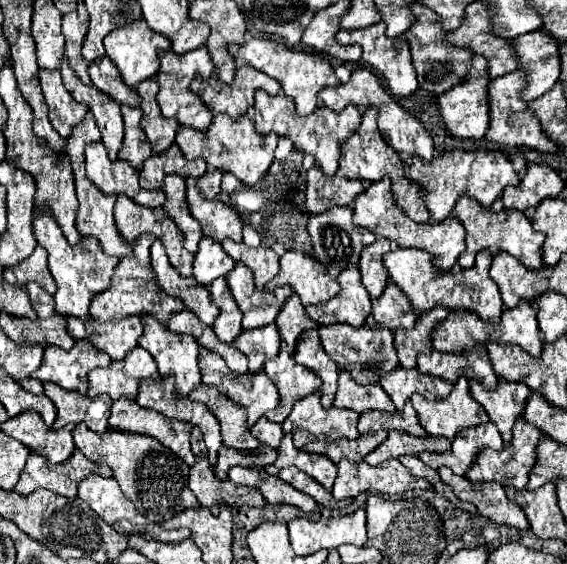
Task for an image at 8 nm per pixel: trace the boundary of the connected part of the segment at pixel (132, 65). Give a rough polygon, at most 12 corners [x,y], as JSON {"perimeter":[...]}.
{"perimeter":[[145,19],[113,29],[105,51],[129,87],[159,71],[169,39]]}

